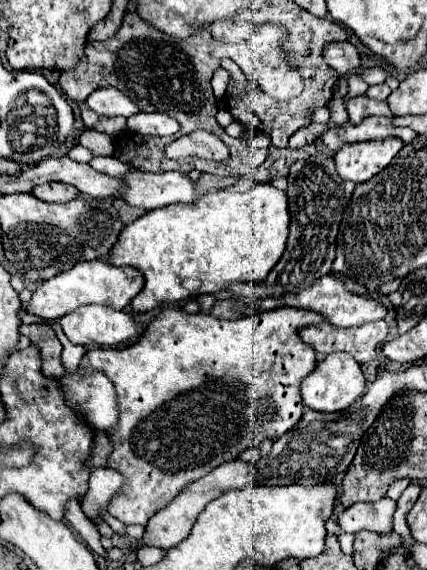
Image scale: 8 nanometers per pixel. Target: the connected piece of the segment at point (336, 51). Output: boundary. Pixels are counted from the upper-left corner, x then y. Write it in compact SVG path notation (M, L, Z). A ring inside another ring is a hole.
M337 42L325 48L325 62L337 70L339 76L355 72L361 68L359 50L351 42Z

